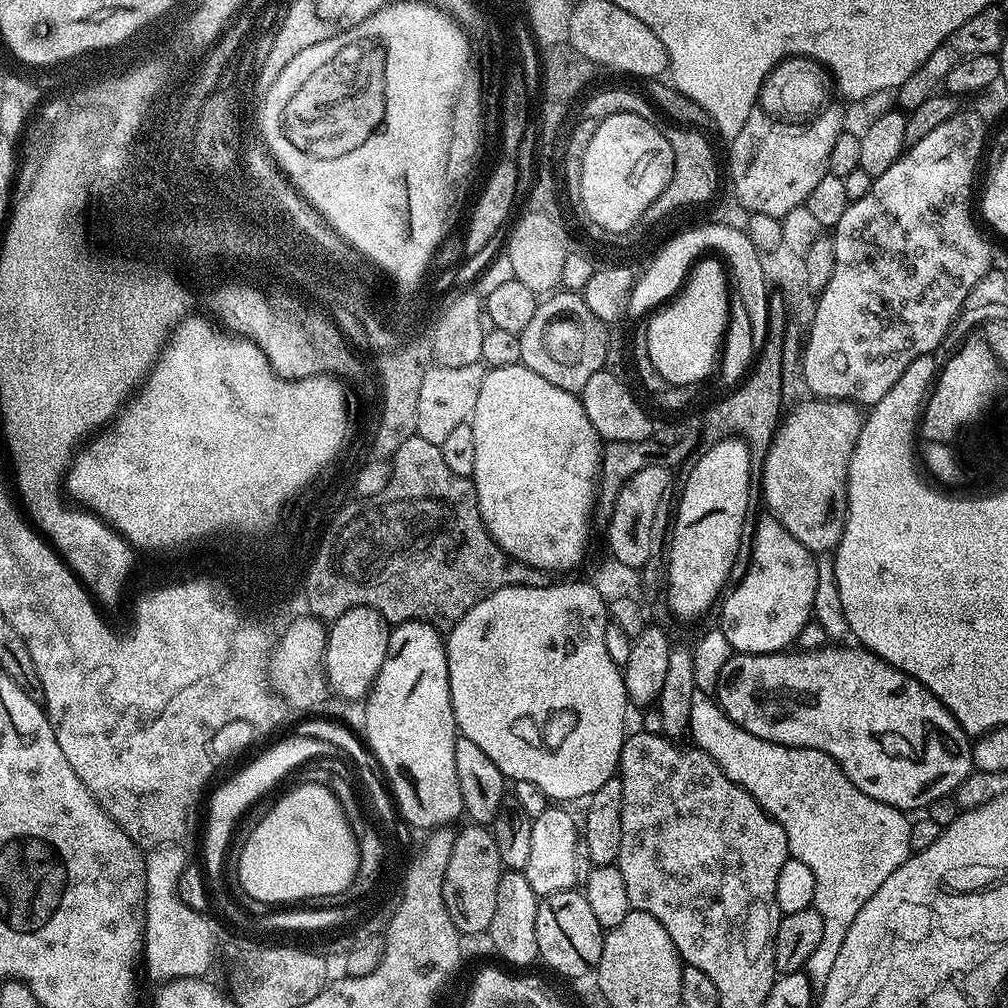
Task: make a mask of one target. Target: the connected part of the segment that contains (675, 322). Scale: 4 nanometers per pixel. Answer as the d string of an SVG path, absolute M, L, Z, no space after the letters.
M701 258L692 265L680 291L659 310L653 311L646 324L650 359L655 369L662 374L663 378L666 378L669 385L699 385L700 380L706 379L711 372L714 372L718 364L718 357L721 355L725 329L730 323L730 314L728 316L730 276L719 259L716 259L717 261L708 259Z

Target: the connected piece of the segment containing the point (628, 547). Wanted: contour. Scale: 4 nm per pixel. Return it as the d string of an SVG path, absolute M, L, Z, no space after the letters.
M650 466L630 477L616 498L613 517L606 527L611 559L625 563L634 569L643 569L643 564L656 548L656 531L663 518L664 499L668 496L669 469Z

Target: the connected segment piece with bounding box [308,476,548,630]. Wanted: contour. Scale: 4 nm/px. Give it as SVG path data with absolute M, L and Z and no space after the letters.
M448 476L448 480L444 480L444 488L440 488L440 492L420 492L420 496L388 496L388 492L384 490L382 493L384 496L374 494L368 499L356 498L346 504L340 513L340 519L335 519L333 525L330 526L327 540L324 540L320 556L317 557L315 567L312 568L308 581L308 597L311 600L312 608L315 608L315 611L329 622L342 618L342 614L346 614L346 610L356 606L366 606L370 610L378 610L378 614L382 614L382 618L392 626L405 624L411 620L421 620L424 624L430 624L437 630L450 630L471 608L478 606L478 602L482 602L482 598L490 598L490 594L494 594L498 590L514 586L542 588L548 582L548 574L542 569L530 566L521 560L513 560L496 544L496 539L492 537L488 532L487 525L484 524L484 519L481 517L476 520L476 514L480 511L478 501L472 504L472 508L468 508L468 500L472 500L472 496L456 496L456 492L452 492L452 476Z

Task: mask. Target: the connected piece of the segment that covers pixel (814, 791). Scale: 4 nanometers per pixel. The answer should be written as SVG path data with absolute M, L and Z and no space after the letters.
M733 721L710 728L710 732L700 732L700 740L695 747L710 754L710 758L714 758L726 778L745 788L782 825L786 830L791 859L806 862L806 866L814 870L814 906L822 913L824 925L822 942L818 942L818 950L810 954L803 971L807 972L813 985L822 986L834 967L838 950L858 910L862 910L862 906L866 906L866 902L870 902L870 898L878 894L878 886L882 886L882 882L886 882L886 878L890 878L890 874L894 874L894 870L898 870L898 866L902 866L902 862L906 862L912 855L912 820L899 808L862 794L862 790L858 790L858 786L854 786L850 778L846 778L837 760L830 758L830 754L822 750L775 744L737 728Z

